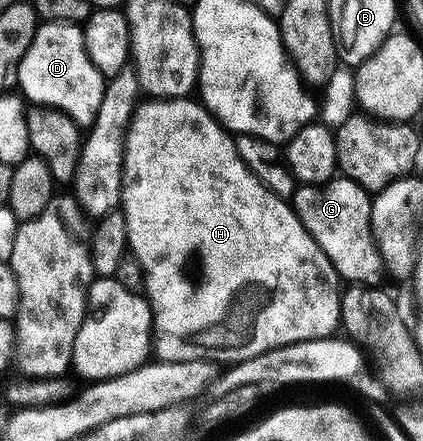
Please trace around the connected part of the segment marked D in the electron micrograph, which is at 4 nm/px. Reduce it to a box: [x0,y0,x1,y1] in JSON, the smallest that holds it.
[16,21,106,127]

